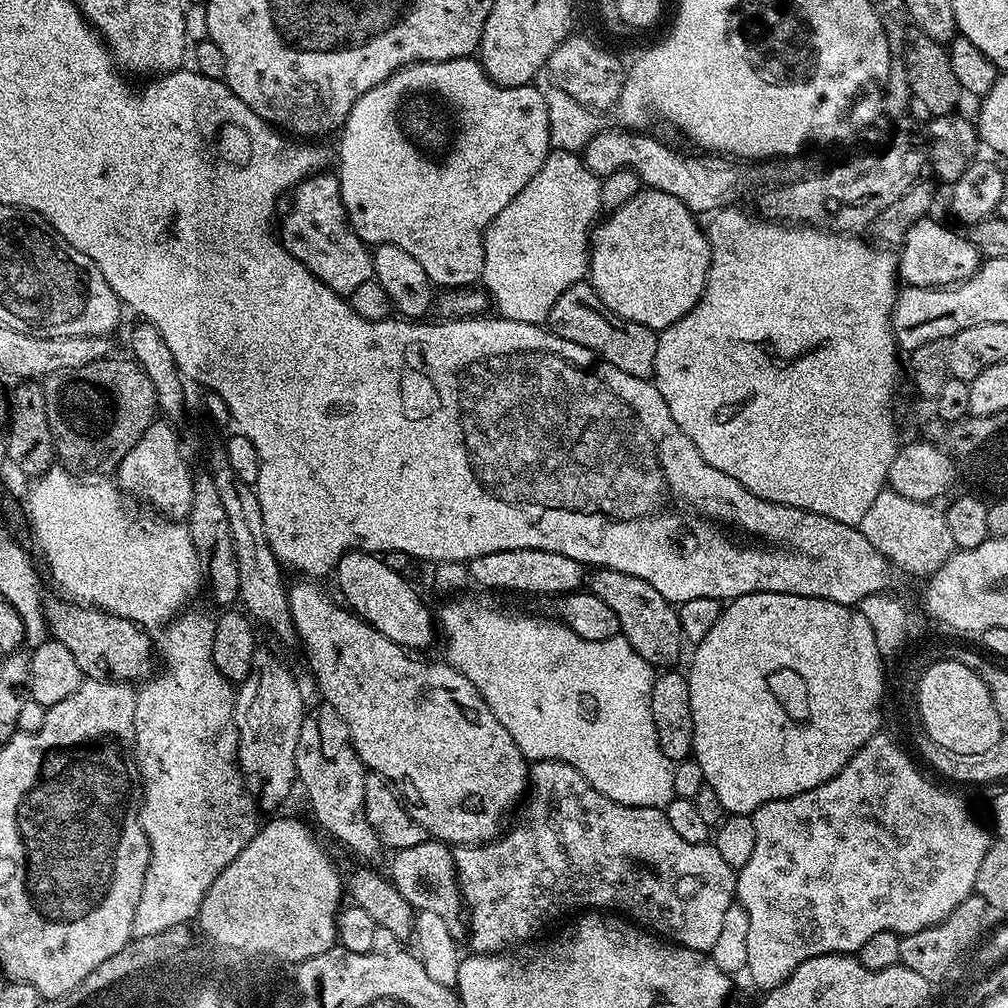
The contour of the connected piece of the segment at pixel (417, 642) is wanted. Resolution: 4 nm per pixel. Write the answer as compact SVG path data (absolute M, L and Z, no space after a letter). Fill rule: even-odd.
M347 552L336 564L334 577L340 592L344 595L343 603L351 611L355 612L362 620L367 620L373 628L377 628L386 638L390 638L395 644L405 650L412 648L424 648L432 640L432 628L434 632L434 612L424 605L424 600L419 591L408 583L401 573L390 570L386 562L379 555L371 552Z

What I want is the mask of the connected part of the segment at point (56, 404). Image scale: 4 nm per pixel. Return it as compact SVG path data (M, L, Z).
M131 358L95 360L78 370L62 370L58 374L45 376L44 397L46 398L46 422L50 422L50 434L54 438L56 460L73 474L95 474L104 478L115 473L116 468L126 458L126 450L146 434L146 430L157 419L158 409L154 382L146 378L140 365Z

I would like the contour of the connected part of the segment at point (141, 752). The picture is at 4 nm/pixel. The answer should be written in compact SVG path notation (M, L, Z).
M181 611L159 633L161 636L160 640L158 636L158 656L159 659L160 656L164 659L164 669L160 673L157 671L155 674L149 675L136 688L134 759L137 768L140 769L140 783L142 785L142 795L138 800L138 815L140 817L140 825L146 834L148 845L150 846L150 862L148 863L146 876L142 882L142 898L138 898L138 910L134 910L134 922L132 923L133 937L161 934L161 932L170 930L171 928L187 925L189 923L188 919L191 916L193 919L199 913L200 904L204 901L204 895L210 890L214 878L218 878L218 874L222 874L222 870L226 870L226 866L230 866L230 862L234 862L234 858L238 858L238 854L242 854L242 850L248 845L250 838L254 838L254 834L258 830L258 823L256 824L256 812L258 813L258 808L254 803L253 797L251 800L250 797L244 796L246 785L240 761L236 759L240 732L236 729L236 694L234 684L233 681L226 679L222 675L218 670L218 666L214 666L214 658L212 657L216 622L213 613L188 611Z

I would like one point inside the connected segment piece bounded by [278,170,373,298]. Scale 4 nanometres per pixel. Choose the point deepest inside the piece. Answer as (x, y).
(315, 230)

